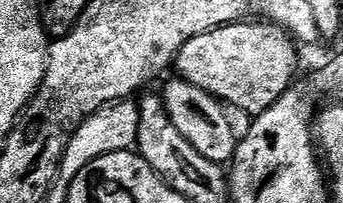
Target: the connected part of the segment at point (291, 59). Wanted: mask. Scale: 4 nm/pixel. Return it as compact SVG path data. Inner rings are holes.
M260 21L229 23L214 31L191 37L175 60L176 74L209 92L226 105L239 105L249 115L262 115L283 93L294 86L298 44L284 27Z

